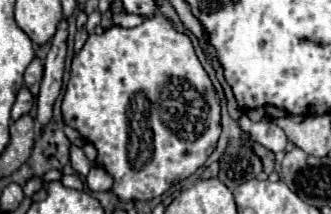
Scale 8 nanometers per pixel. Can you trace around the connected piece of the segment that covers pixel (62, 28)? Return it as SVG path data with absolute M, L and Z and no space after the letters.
M64 18L58 24L58 30L52 38L50 52L44 60L44 78L40 84L38 94L38 120L46 124L52 118L52 106L62 88L62 74L64 74L64 58L66 58L66 38L68 38L68 20Z

